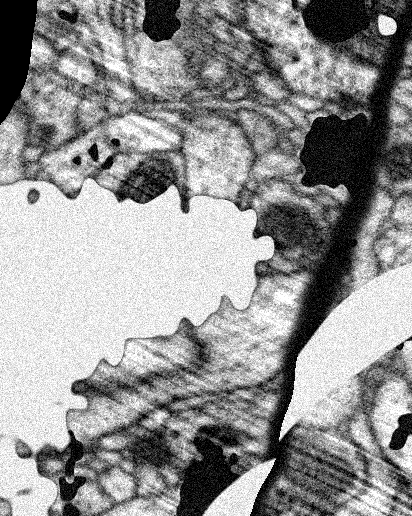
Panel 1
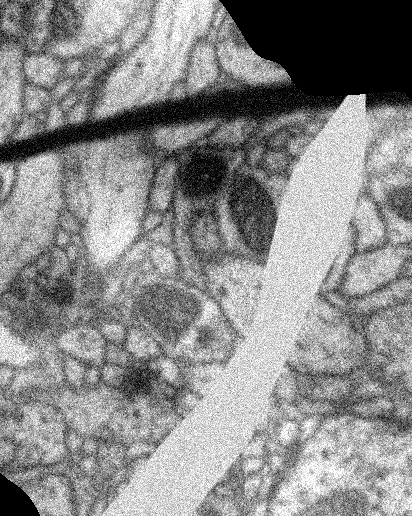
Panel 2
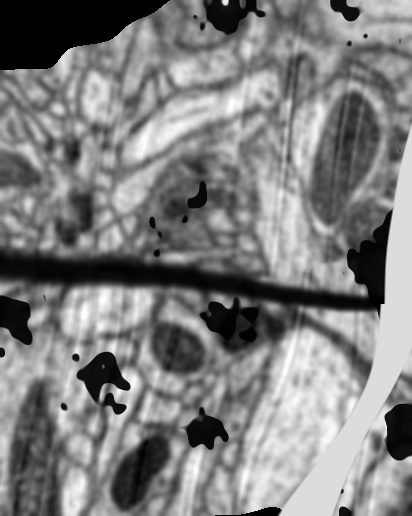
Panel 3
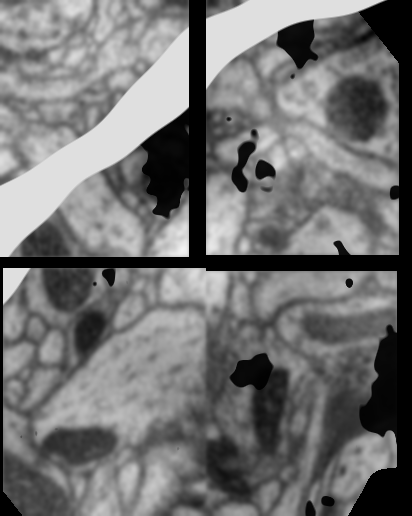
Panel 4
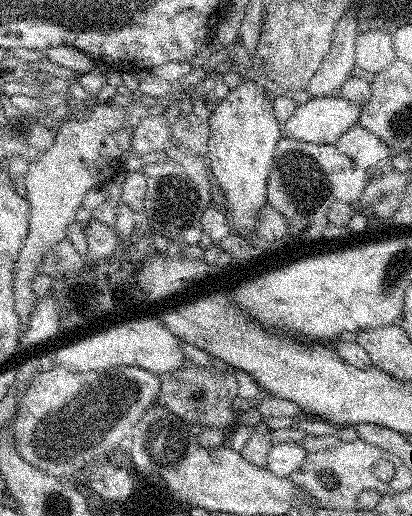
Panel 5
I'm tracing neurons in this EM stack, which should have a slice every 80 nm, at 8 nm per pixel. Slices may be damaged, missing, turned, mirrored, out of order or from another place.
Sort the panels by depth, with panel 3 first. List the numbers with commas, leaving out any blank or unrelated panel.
3, 2, 5, 1, 4

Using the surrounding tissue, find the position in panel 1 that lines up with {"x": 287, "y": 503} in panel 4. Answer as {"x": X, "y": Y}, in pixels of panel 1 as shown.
{"x": 154, "y": 513}

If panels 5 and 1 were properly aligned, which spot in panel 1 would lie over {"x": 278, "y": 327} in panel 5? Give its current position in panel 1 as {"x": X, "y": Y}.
{"x": 129, "y": 369}

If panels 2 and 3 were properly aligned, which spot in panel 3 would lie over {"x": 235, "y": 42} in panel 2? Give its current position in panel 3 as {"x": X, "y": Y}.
{"x": 410, "y": 476}

